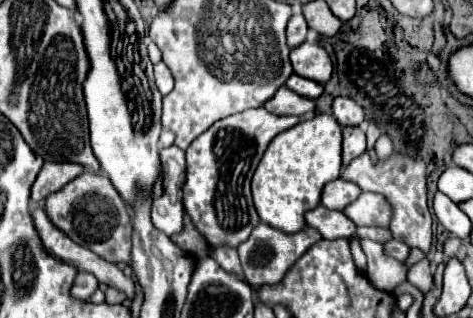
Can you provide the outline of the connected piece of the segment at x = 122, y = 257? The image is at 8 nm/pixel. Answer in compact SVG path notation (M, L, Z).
M85 171L75 177L63 189L47 197L45 211L49 219L73 241L85 245L99 257L105 257L111 263L123 261L131 267L131 217L123 199L113 189L111 181L101 173Z

